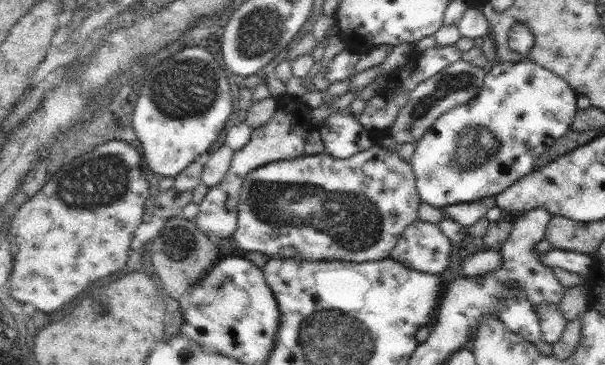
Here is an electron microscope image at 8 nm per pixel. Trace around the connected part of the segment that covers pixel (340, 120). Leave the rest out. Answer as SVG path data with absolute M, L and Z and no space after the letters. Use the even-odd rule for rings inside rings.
M349 109L334 111L327 116L320 135L325 151L339 159L349 158L375 144L369 131Z

